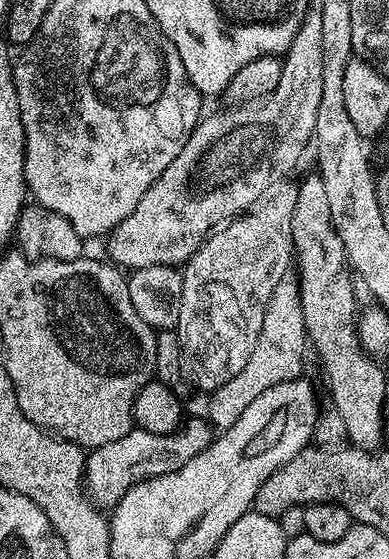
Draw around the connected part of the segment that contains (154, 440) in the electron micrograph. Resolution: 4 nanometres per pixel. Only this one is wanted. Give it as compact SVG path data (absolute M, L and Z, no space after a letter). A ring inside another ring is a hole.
M208 419L184 421L183 426L169 434L151 434L147 430L134 427L116 442L107 442L107 446L92 449L85 457L85 491L94 505L105 510L117 507L118 502L139 482L150 480L163 474L171 474L179 470L179 466L187 466L195 454L207 450L207 446L215 439L214 429Z

